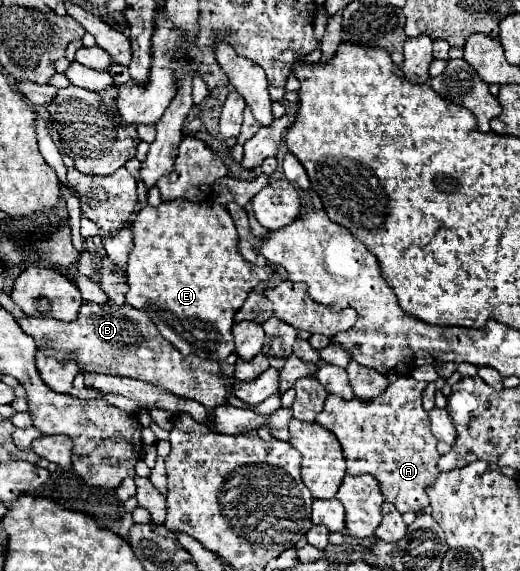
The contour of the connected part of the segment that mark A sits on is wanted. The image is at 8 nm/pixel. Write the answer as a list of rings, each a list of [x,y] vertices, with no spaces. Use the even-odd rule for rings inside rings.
[[[398,375],[384,393],[374,399],[344,401],[338,395],[328,395],[316,423],[332,431],[344,449],[346,473],[370,473],[378,479],[386,501],[392,501],[400,513],[422,511],[428,505],[426,485],[440,473],[436,463],[438,439],[432,437],[428,413],[422,409],[422,391],[426,383],[410,375]]]

